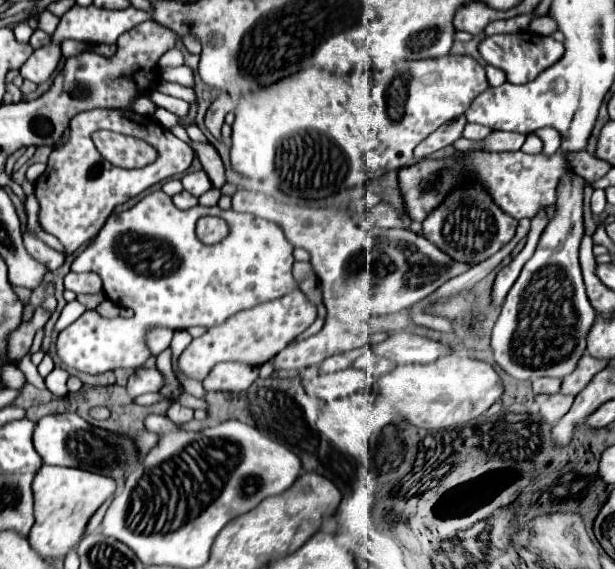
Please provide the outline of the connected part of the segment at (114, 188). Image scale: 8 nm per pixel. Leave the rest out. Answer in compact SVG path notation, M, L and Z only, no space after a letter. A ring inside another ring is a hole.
M91 109L77 113L71 119L69 127L71 127L69 141L51 151L45 173L35 181L35 195L41 205L39 211L41 227L61 241L61 245L65 247L65 255L75 253L85 241L91 241L117 205L129 201L131 197L137 197L141 191L149 189L151 185L163 179L185 173L195 157L193 149L185 141L177 139L169 129L161 127L157 119L149 115L139 115L135 111ZM99 129L109 129L115 133L143 139L159 155L151 165L145 165L141 169L115 167L101 157L101 153L91 141L91 133Z

